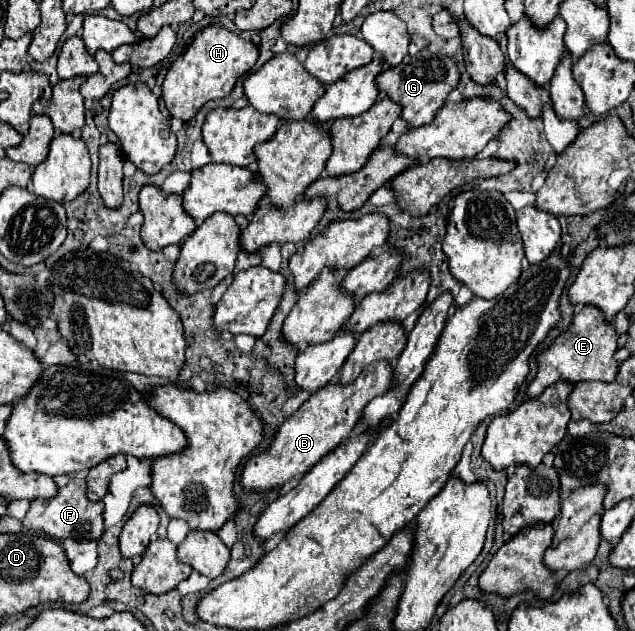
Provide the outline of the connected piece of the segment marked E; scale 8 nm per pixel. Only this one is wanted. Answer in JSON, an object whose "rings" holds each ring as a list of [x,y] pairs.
{"rings":[[[586,304],[584,312],[576,312],[572,326],[568,332],[564,332],[560,338],[554,340],[554,344],[538,358],[538,374],[532,380],[528,388],[528,398],[540,396],[548,386],[556,384],[558,380],[570,380],[570,382],[580,382],[580,380],[600,380],[600,382],[614,382],[618,374],[618,362],[614,358],[618,350],[618,334],[612,324],[606,322],[604,314],[596,308]]]}

